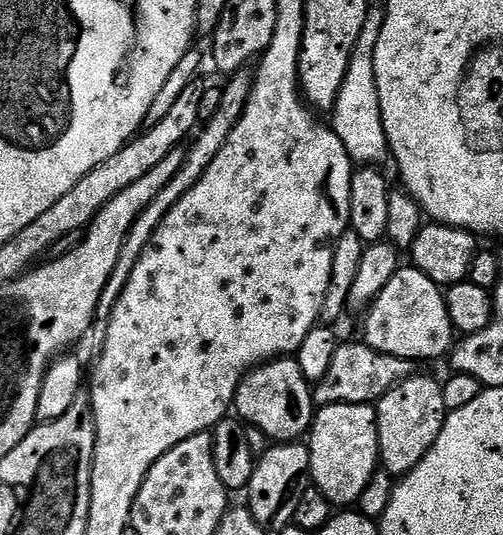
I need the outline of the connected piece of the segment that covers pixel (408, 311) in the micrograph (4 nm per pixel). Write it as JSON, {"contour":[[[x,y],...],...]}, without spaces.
{"contour":[[[416,266],[408,267],[398,267],[391,282],[387,282],[387,286],[383,286],[383,290],[373,299],[373,303],[364,313],[366,316],[363,340],[377,352],[395,354],[399,358],[424,362],[424,360],[433,360],[436,356],[443,355],[445,351],[446,355],[454,347],[455,329],[447,314],[442,289],[435,282],[431,282],[431,278],[427,278],[427,274],[420,272]]]}

